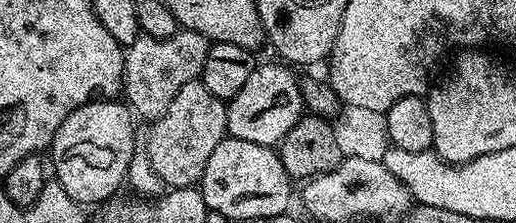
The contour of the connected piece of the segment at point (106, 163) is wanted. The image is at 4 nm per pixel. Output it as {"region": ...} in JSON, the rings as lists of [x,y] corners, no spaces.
{"region":[[[95,99],[76,107],[60,123],[48,150],[56,184],[64,187],[73,201],[83,207],[101,206],[119,192],[127,180],[134,158],[135,114],[129,105],[118,99]]]}

